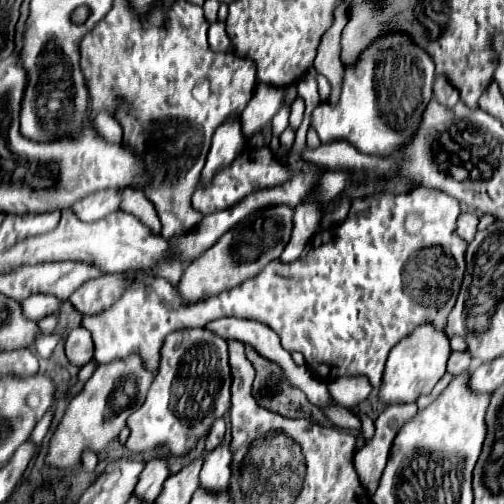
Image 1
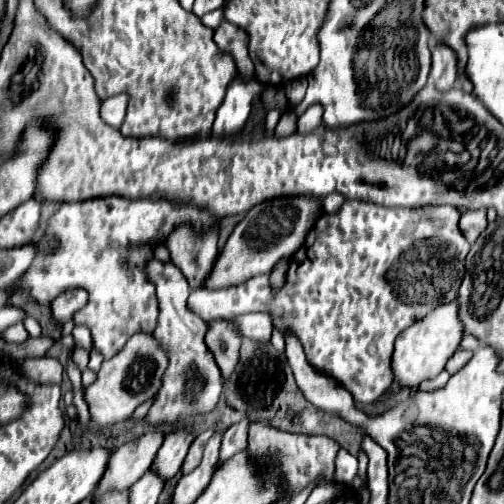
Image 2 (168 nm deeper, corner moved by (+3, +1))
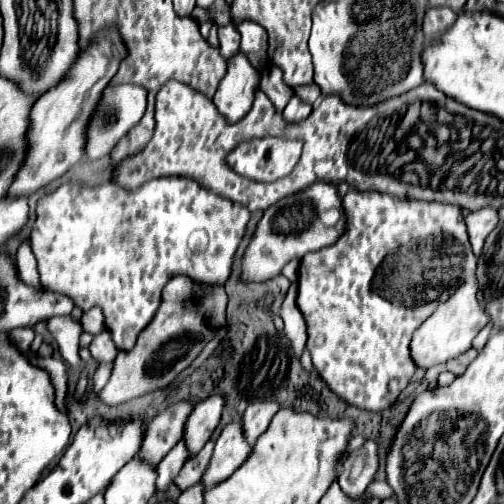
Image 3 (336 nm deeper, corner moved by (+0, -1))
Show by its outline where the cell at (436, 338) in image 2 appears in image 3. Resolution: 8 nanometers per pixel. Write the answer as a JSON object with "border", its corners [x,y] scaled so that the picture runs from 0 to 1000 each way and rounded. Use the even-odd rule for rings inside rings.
{"border":[[[929,550],[885,597],[877,597],[865,617],[837,641],[837,649],[821,661],[817,673],[817,712],[829,728],[849,732],[869,720],[885,720],[905,704],[917,704],[937,688],[937,673],[944,661],[972,641],[972,629],[956,613],[948,597],[948,558],[944,550]]]}

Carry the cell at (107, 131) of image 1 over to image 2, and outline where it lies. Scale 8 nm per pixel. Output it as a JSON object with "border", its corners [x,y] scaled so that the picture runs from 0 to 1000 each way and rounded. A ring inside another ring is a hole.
{"border":[[[228,188],[204,200],[200,208],[200,232],[208,236],[212,248],[220,252],[240,252],[244,236],[248,236],[248,216],[252,216],[252,196],[248,188]]]}

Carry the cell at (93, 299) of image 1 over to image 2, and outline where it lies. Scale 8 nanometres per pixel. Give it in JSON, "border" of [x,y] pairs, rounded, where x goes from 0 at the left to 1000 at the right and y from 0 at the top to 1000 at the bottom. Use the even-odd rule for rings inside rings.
{"border":[[[137,573],[129,581],[121,581],[109,597],[105,597],[105,621],[109,633],[129,641],[141,637],[145,625],[165,613],[177,601],[177,581],[169,573]]]}

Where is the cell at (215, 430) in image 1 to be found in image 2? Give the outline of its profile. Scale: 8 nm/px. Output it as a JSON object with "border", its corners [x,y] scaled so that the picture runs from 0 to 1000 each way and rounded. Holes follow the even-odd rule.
{"border":[[[411,851],[411,855],[403,855],[403,859],[379,879],[375,899],[371,899],[371,907],[367,907],[367,915],[363,915],[363,927],[359,927],[363,938],[375,938],[375,935],[383,935],[383,931],[395,923],[399,903],[403,903],[403,887],[407,887],[407,879],[419,871],[423,859],[427,859],[423,851]]]}

